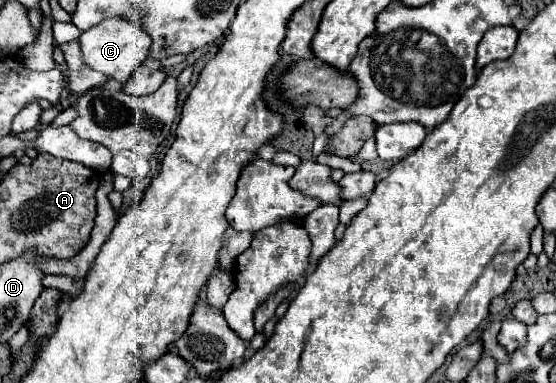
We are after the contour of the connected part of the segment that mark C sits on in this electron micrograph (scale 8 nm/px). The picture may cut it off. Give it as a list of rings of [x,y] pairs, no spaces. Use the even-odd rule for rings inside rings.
[[[113,17],[113,19],[105,19],[99,25],[83,31],[79,37],[79,45],[81,45],[83,61],[85,65],[89,65],[89,69],[99,71],[119,83],[127,83],[133,71],[147,59],[151,39],[139,25],[125,21],[121,17]]]

